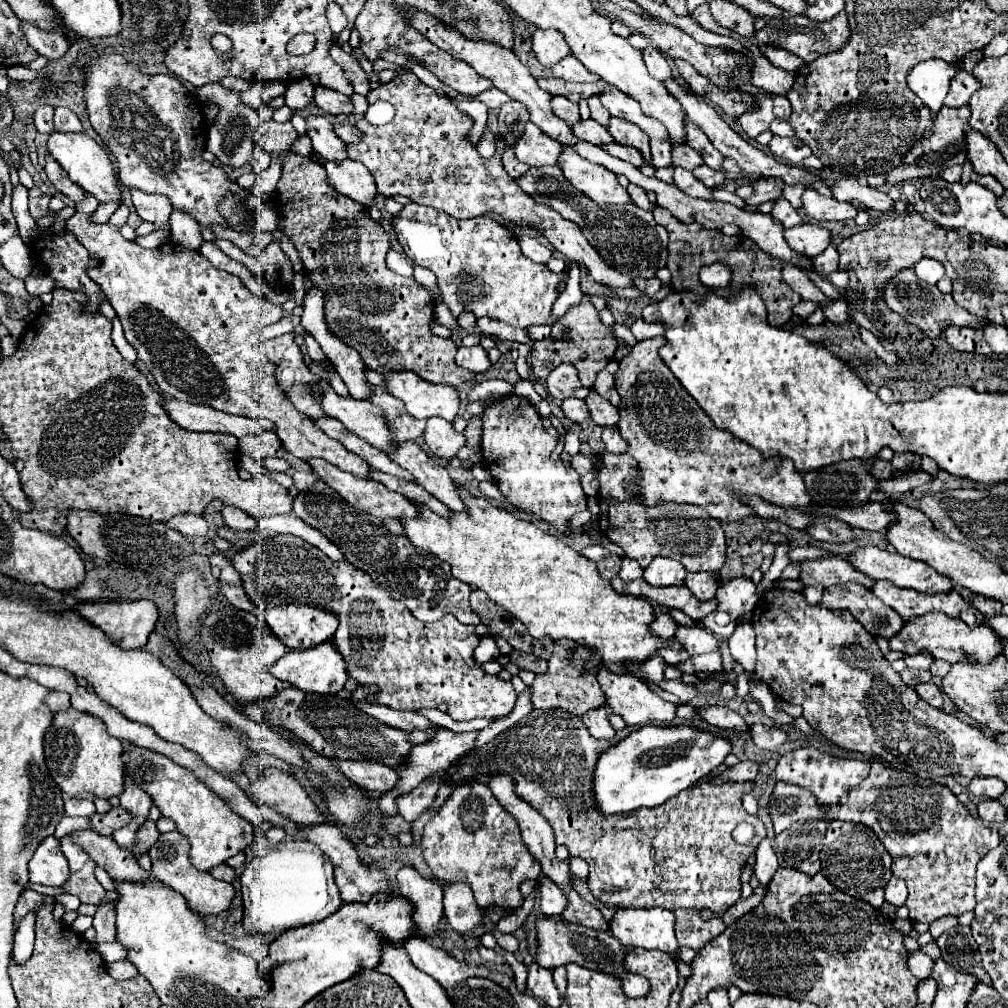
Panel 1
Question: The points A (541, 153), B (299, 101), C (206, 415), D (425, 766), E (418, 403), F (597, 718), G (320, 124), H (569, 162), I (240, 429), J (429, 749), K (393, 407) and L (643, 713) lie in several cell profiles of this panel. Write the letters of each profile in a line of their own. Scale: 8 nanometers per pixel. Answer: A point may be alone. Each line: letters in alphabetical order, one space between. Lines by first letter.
A
B
C I
D J
E
F
G
H
K
L

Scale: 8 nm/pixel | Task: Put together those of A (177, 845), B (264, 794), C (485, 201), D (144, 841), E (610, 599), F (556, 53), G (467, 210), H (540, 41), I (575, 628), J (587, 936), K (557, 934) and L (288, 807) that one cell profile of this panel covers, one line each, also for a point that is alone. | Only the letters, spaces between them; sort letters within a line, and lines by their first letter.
A
B L
C G
D
E I
F H
J K

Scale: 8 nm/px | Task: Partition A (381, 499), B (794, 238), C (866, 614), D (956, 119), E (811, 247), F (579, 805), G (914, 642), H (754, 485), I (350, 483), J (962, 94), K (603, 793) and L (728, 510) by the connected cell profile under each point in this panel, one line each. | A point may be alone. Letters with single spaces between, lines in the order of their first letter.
A I
B E
C
D
F
G
H L
J
K

